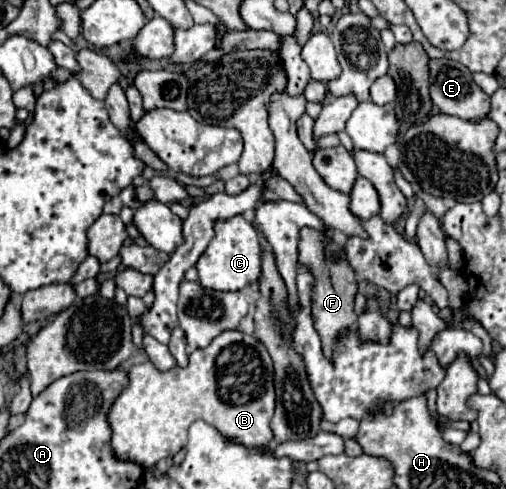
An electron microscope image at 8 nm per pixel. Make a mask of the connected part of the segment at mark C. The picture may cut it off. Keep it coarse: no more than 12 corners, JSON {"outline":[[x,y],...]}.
{"outline":[[233,216],[195,264],[199,284],[241,290],[261,276],[255,228]]}

